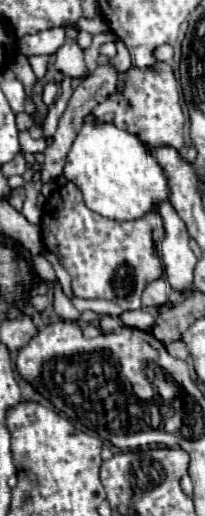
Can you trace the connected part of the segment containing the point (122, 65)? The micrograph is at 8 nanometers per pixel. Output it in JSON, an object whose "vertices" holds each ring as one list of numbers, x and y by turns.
{"vertices":[[119,41,117,45,119,45,119,61,117,61,117,69,119,69,121,73,125,73,125,71,129,71,129,67,131,67,131,57,129,57,127,47,125,47,121,41]]}

